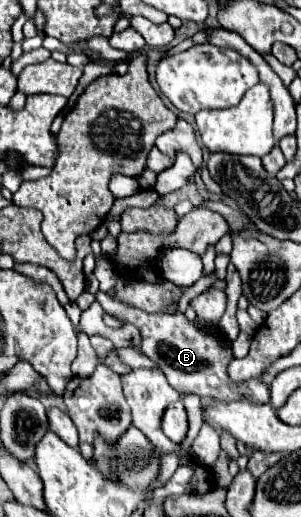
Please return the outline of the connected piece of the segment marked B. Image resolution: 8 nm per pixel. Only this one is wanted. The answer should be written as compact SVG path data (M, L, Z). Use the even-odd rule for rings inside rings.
M100 290L96 294L96 300L102 304L104 312L140 330L140 336L142 336L140 350L166 372L168 382L178 392L198 394L200 398L214 396L218 400L238 400L238 396L250 396L250 400L258 400L260 404L270 400L268 386L262 380L248 380L248 382L234 384L234 380L228 376L228 364L234 360L234 354L230 346L224 346L226 340L220 332L198 328L192 322L188 322L184 314L146 316L146 312L138 312L138 308L126 308L124 304L110 300L110 296Z

